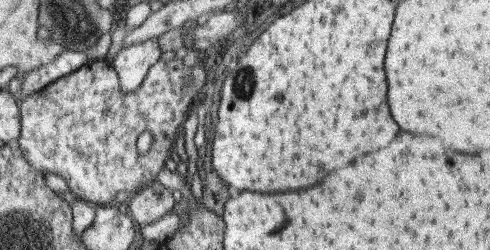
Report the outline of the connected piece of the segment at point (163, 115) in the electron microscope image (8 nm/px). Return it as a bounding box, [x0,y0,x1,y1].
[16,58,211,205]

